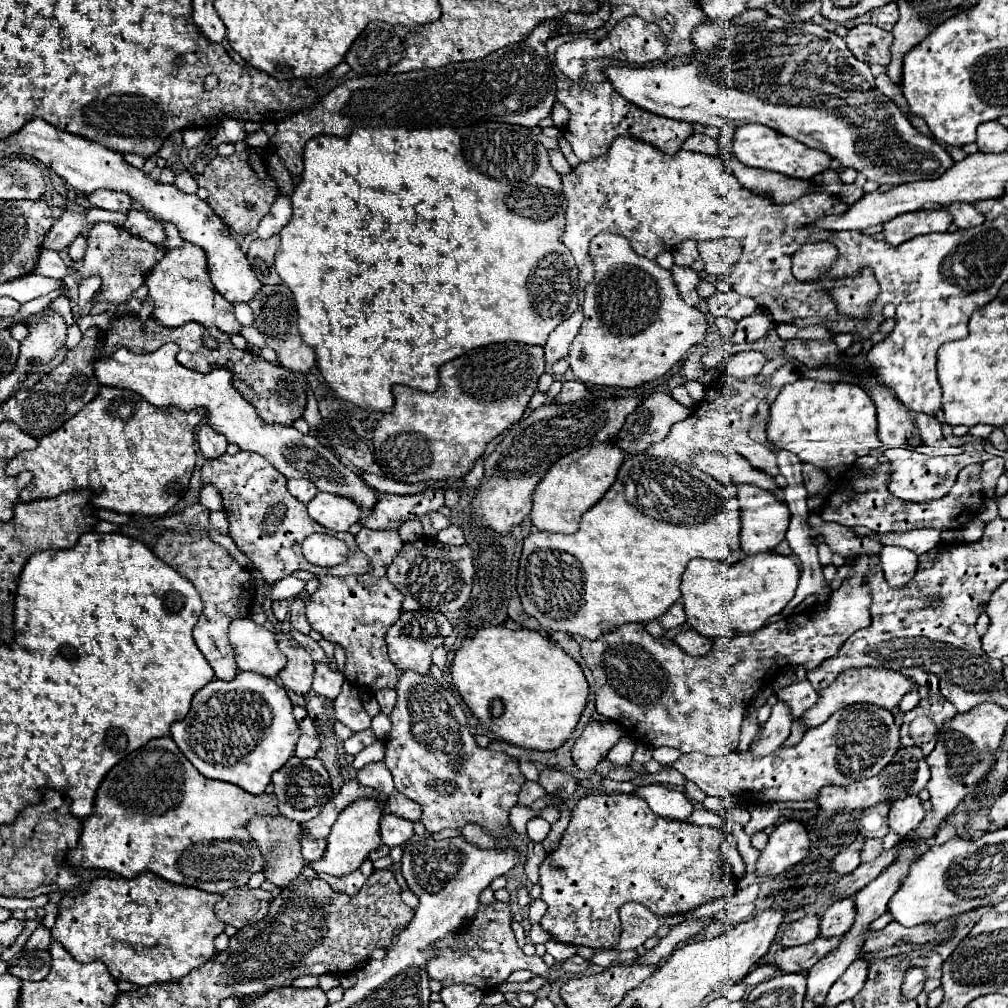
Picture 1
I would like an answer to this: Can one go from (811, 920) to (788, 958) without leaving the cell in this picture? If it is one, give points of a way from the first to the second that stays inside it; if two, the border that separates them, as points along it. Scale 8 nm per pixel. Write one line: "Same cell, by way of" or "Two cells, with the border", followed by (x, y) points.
Two cells, with the border (783, 948), (796, 947), (797, 945), (810, 943), (813, 939), (816, 939), (819, 936)

